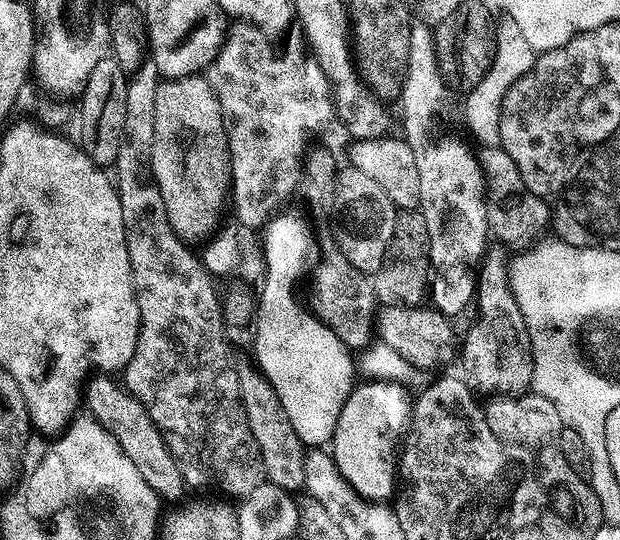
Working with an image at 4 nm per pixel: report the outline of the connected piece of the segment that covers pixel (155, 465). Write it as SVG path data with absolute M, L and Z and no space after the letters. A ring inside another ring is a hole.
M101 373L90 380L91 388L89 388L89 383L85 391L85 407L88 407L91 410L88 412L110 430L121 445L123 452L129 457L129 461L137 465L141 477L145 477L148 485L164 500L167 500L174 495L175 491L184 490L185 484L181 469L169 453L163 434L157 429L157 425L153 425L141 401L137 401L130 391L124 389L118 382L115 384L111 379L114 378Z

